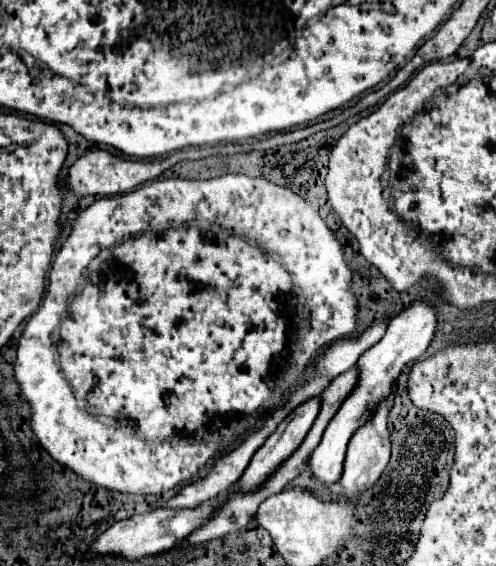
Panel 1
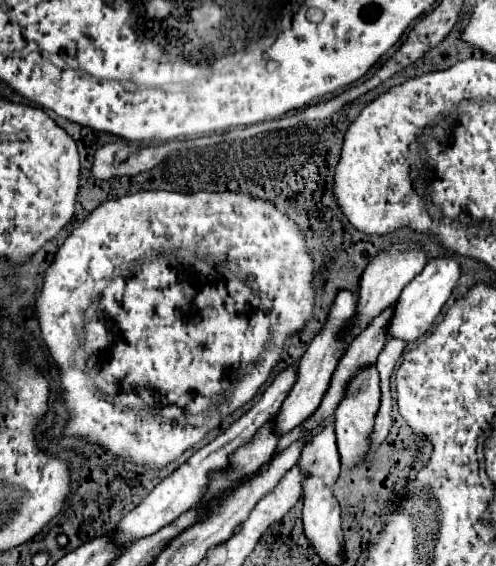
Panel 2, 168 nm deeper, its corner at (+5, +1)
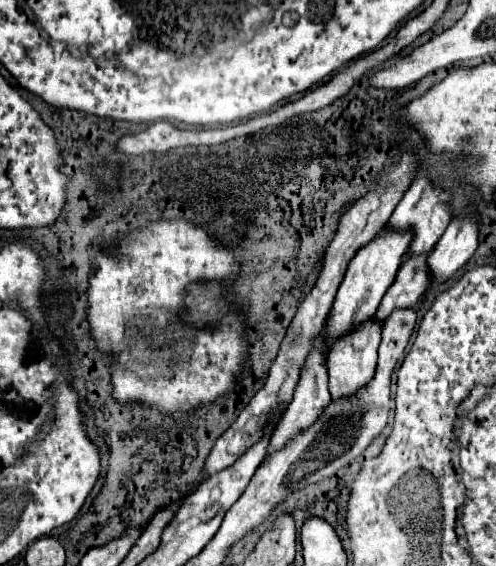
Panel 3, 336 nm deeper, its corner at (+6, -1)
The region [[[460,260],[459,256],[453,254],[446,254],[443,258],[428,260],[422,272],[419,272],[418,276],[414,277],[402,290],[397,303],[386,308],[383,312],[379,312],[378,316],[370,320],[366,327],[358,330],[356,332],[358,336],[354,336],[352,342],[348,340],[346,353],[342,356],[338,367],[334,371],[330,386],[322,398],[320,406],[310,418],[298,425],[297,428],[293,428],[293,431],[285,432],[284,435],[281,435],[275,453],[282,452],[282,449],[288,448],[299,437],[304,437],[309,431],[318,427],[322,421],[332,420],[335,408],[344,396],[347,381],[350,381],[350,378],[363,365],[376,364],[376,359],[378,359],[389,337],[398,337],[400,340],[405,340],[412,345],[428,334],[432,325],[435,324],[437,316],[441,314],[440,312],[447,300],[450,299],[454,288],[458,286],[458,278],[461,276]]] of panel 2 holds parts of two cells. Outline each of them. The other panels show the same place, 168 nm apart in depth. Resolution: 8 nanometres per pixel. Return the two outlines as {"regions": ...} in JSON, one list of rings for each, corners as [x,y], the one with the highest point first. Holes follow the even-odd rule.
{"regions":[[[[453,254],[428,260],[422,272],[407,284],[395,303],[395,312],[388,327],[388,337],[398,337],[412,345],[428,334],[454,288],[458,286],[458,278],[461,276],[460,260],[459,256]]],[[[395,305],[386,308],[383,312],[379,312],[378,316],[370,320],[366,327],[361,328],[361,330],[356,332],[358,336],[354,336],[354,340],[352,340],[352,342],[348,340],[346,353],[342,356],[338,367],[334,371],[330,386],[328,387],[325,396],[322,398],[320,406],[318,406],[316,412],[314,412],[310,418],[298,425],[297,428],[293,428],[293,431],[285,432],[284,435],[281,435],[275,453],[282,452],[282,449],[288,448],[288,446],[290,446],[290,444],[292,444],[295,440],[299,439],[299,437],[304,437],[304,435],[307,435],[309,431],[318,427],[322,421],[332,420],[335,408],[344,396],[347,381],[350,381],[350,378],[354,376],[354,374],[358,372],[358,369],[363,367],[363,365],[376,364],[376,359],[378,359],[382,348],[384,348],[386,341],[389,339],[388,327],[394,312]]]]}

